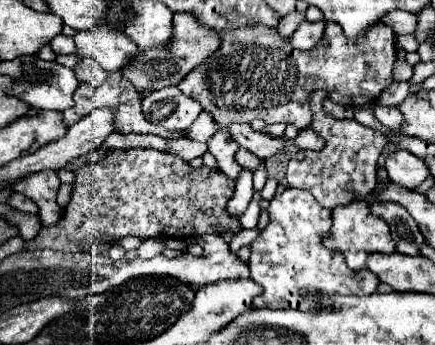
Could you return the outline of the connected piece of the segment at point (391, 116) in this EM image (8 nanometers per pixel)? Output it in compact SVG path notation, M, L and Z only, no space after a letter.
M377 105L375 107L375 117L377 117L377 121L379 123L383 123L385 127L389 127L391 131L399 131L401 129L401 125L403 125L403 115L401 115L401 111L397 109L397 107L383 107L383 105Z

